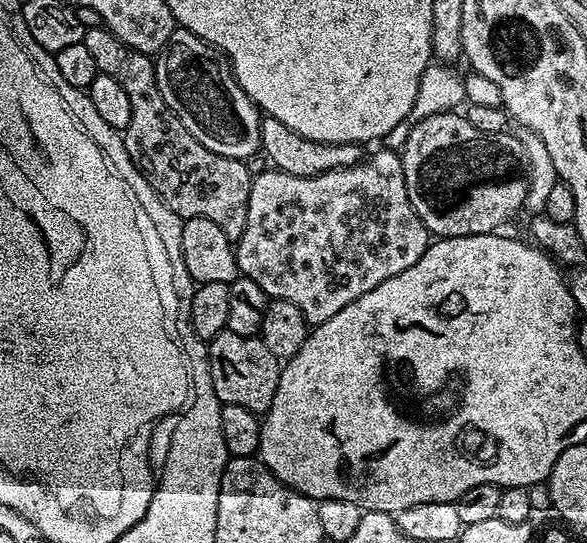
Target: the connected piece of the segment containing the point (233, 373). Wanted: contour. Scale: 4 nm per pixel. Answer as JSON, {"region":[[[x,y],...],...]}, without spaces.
{"region":[[[221,331],[209,342],[207,361],[209,374],[213,378],[213,390],[220,404],[245,406],[245,410],[250,412],[266,414],[273,402],[273,394],[277,394],[281,362],[259,336]]]}

